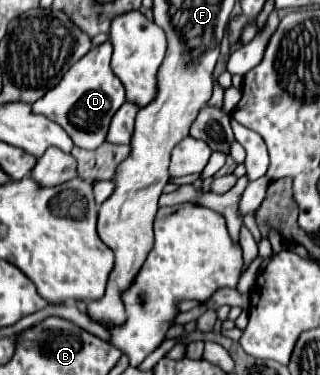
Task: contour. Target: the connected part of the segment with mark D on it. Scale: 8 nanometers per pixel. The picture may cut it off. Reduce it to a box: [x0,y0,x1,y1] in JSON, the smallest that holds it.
[31,42,125,150]

